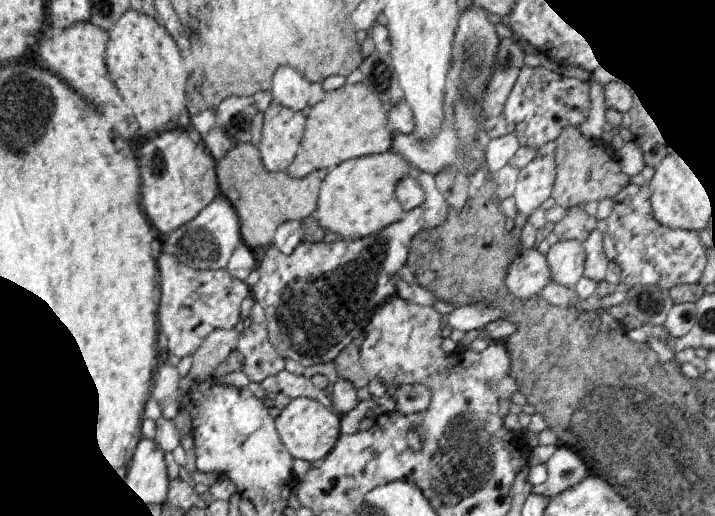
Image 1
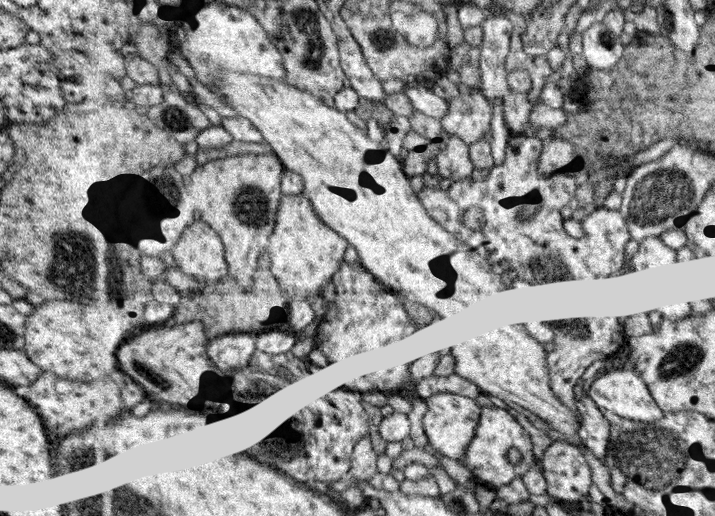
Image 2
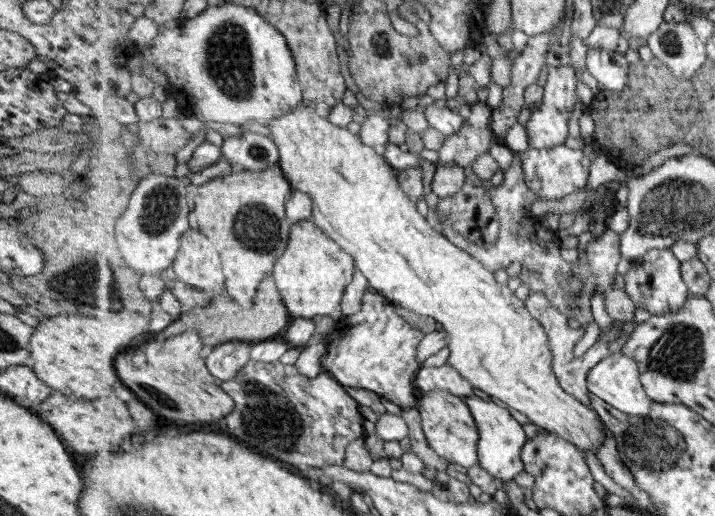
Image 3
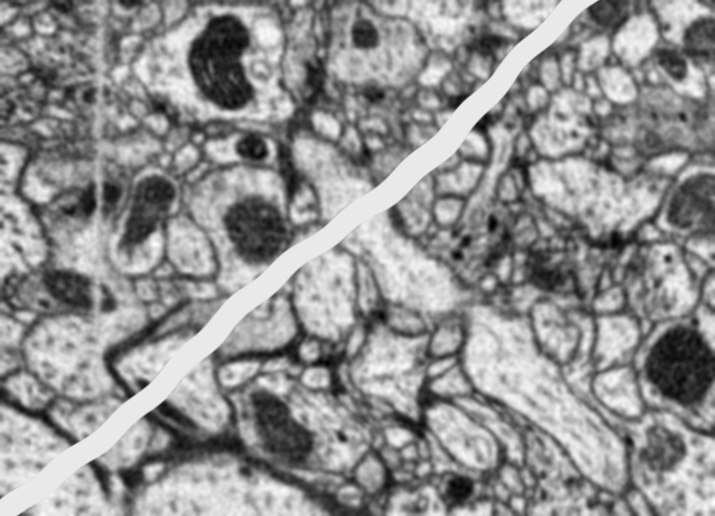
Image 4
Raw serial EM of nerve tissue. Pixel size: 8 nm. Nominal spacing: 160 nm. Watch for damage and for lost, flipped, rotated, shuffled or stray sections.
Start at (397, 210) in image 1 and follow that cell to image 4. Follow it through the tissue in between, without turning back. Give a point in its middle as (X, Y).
(327, 290)

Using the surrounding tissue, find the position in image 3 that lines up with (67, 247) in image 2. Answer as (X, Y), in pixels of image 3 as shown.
(69, 254)

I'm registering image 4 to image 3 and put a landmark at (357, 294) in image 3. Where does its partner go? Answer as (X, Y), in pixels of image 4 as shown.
(361, 306)

